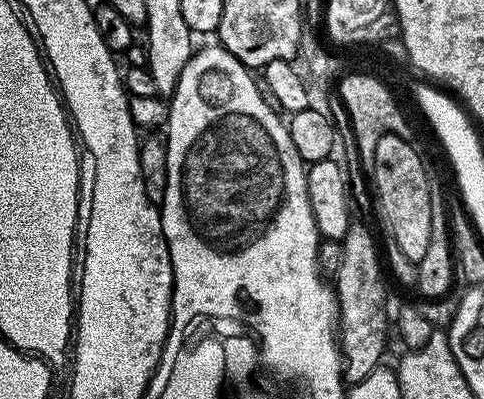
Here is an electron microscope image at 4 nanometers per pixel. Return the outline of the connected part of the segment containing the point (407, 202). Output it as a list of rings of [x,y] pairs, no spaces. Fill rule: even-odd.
[[[385,131],[376,144],[371,180],[373,180],[373,189],[377,192],[377,209],[381,212],[386,227],[389,228],[388,236],[395,243],[399,243],[399,248],[403,250],[403,255],[407,255],[407,259],[416,262],[423,259],[431,239],[431,191],[429,190],[431,178],[425,174],[425,165],[421,162],[421,157],[412,143],[413,141],[408,137],[400,137]]]

